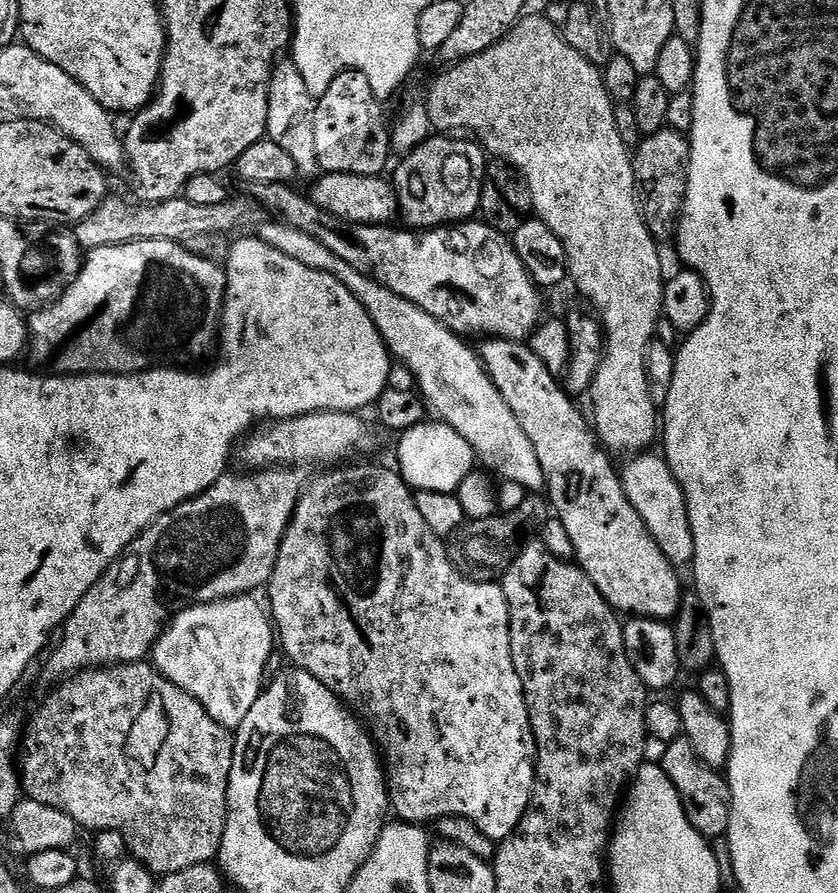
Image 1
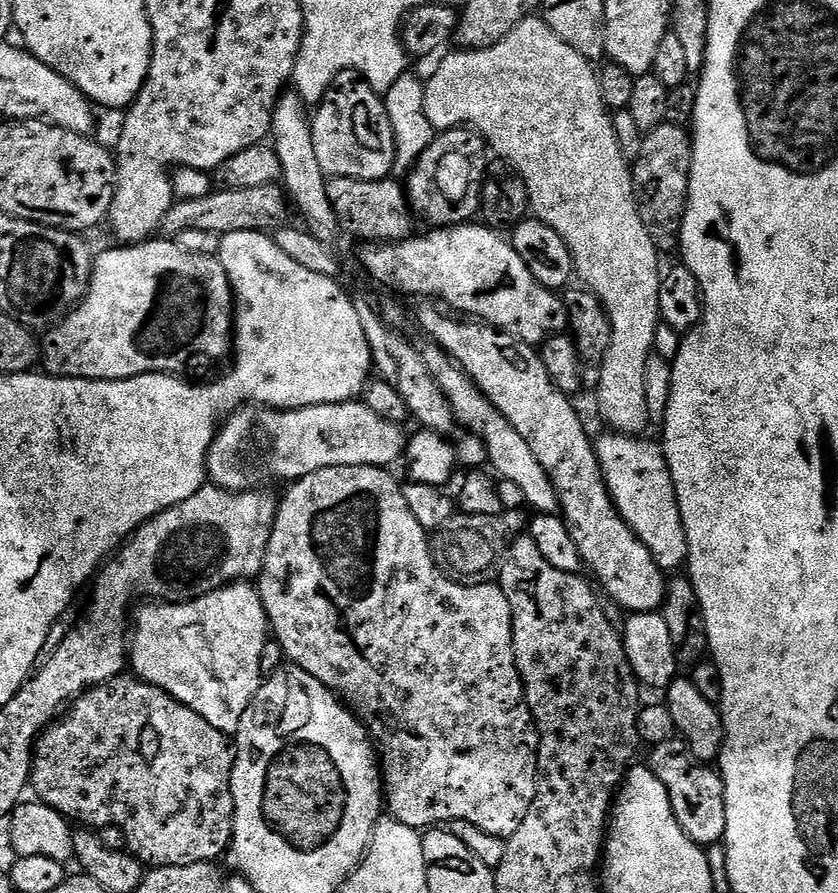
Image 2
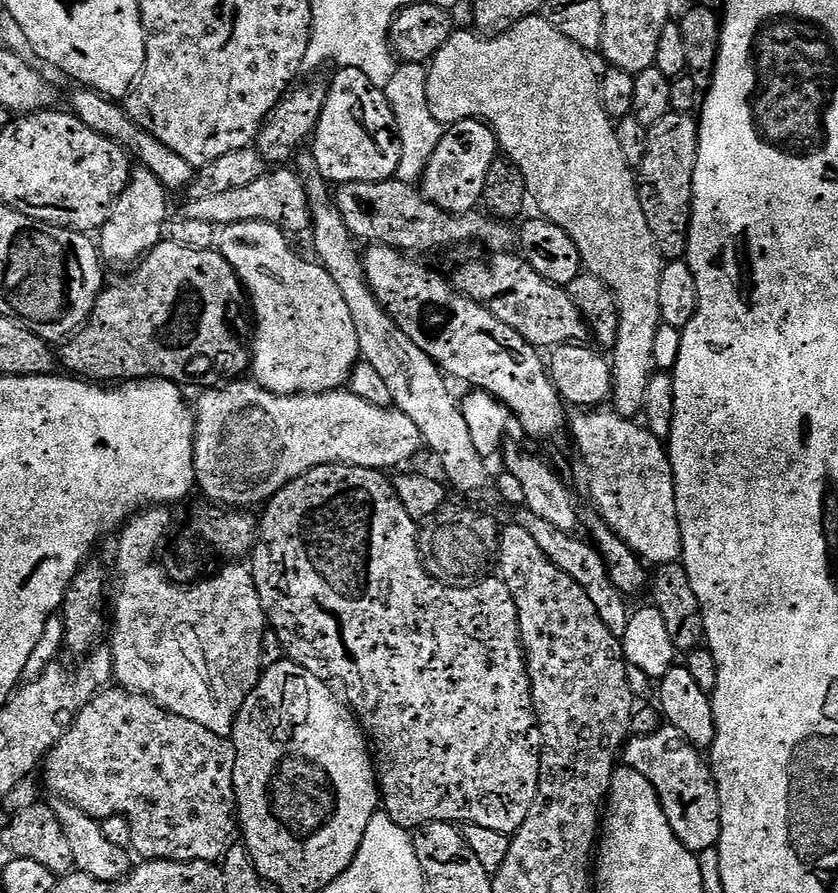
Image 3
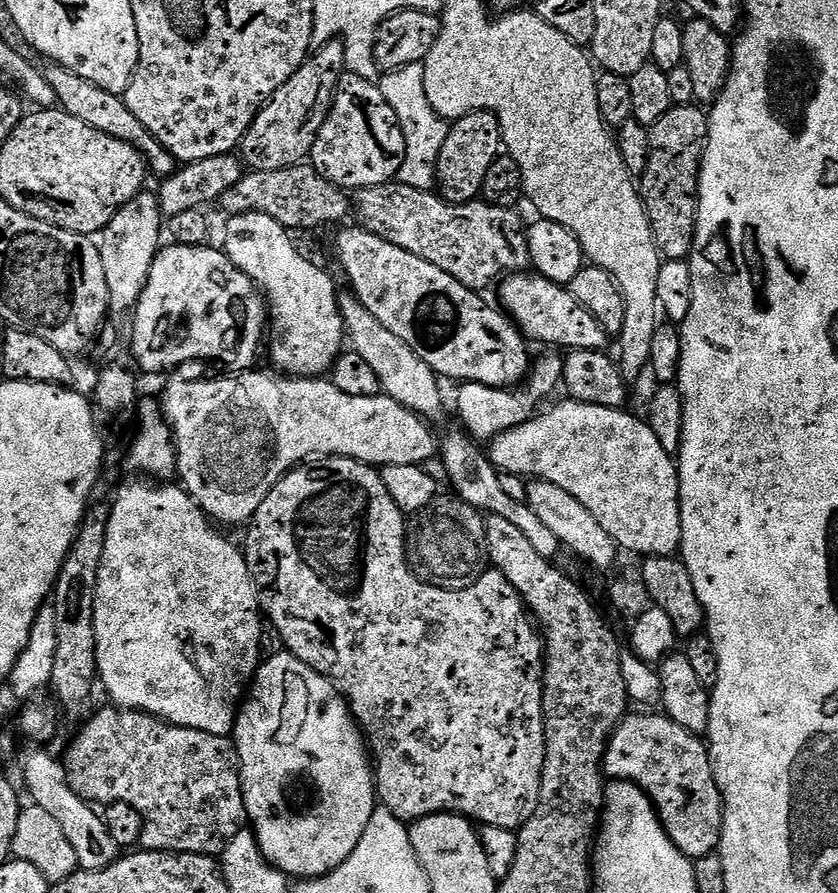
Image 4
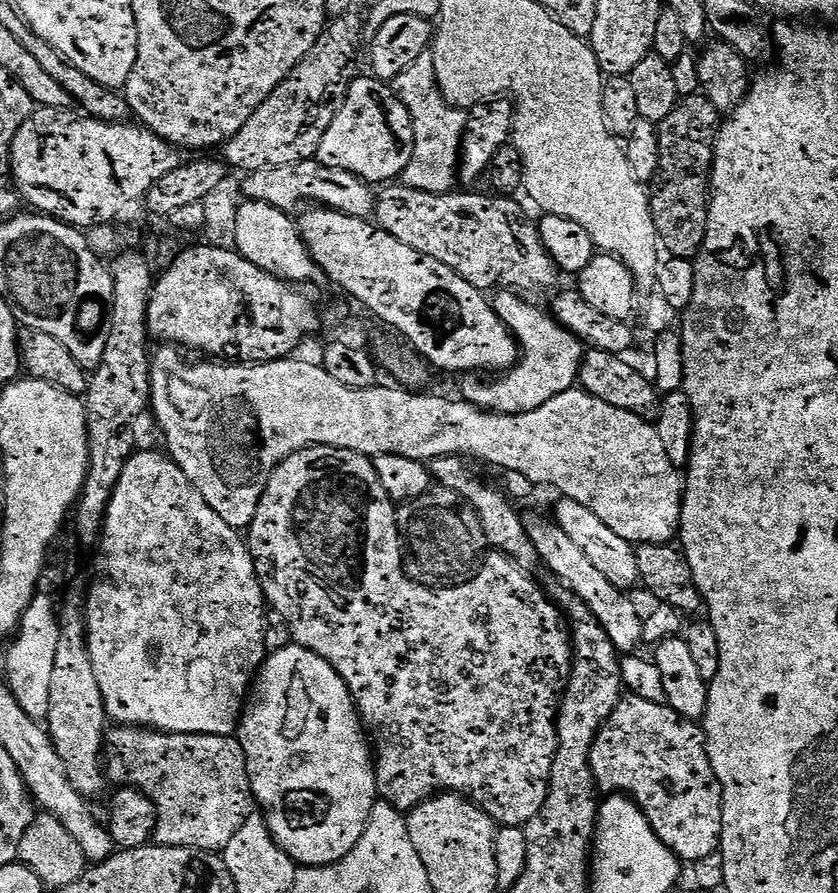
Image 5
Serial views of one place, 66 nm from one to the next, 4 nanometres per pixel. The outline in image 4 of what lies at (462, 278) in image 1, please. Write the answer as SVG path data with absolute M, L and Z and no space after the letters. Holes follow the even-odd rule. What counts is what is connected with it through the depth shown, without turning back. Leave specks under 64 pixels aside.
M527 271L517 272L509 274L499 281L500 301L498 304L529 341L535 342L537 340L540 344L557 344L560 348L577 352L598 352L609 347L607 345L608 339L610 339L608 329L598 317L590 314L590 310L586 310L586 306L582 306L582 302L578 302L578 298L574 298L571 287L555 284L552 280L548 280L539 274L528 275Z

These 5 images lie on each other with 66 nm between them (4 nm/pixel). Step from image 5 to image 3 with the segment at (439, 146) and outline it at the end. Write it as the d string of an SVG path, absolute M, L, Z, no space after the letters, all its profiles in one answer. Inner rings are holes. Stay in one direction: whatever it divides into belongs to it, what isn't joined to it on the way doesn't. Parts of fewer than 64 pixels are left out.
M401 63L394 78L390 78L390 82L384 87L384 97L394 110L402 142L402 162L398 166L395 179L404 180L411 185L415 185L423 177L434 150L438 150L438 142L446 131L445 125L440 124L434 114L430 114L430 102L426 98L427 81L428 69L424 64Z

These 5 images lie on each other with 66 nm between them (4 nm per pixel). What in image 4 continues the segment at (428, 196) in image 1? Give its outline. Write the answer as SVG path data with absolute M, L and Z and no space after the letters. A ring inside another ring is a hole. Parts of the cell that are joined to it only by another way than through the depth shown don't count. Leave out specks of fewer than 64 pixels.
M472 112L451 125L450 140L452 145L445 147L440 157L438 188L451 204L465 204L483 193L486 174L490 174L490 166L501 155L504 134L500 119L492 112Z

